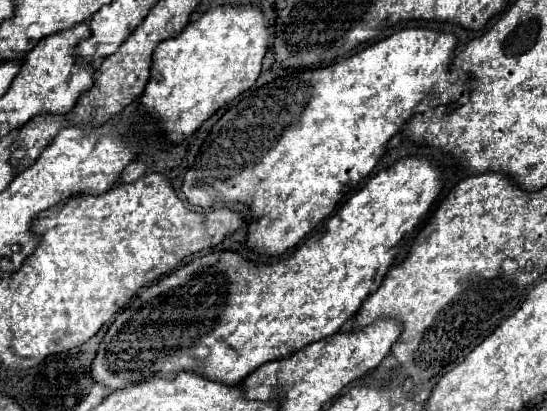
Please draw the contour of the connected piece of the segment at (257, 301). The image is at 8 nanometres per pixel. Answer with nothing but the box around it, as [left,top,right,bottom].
[90,158,442,392]

